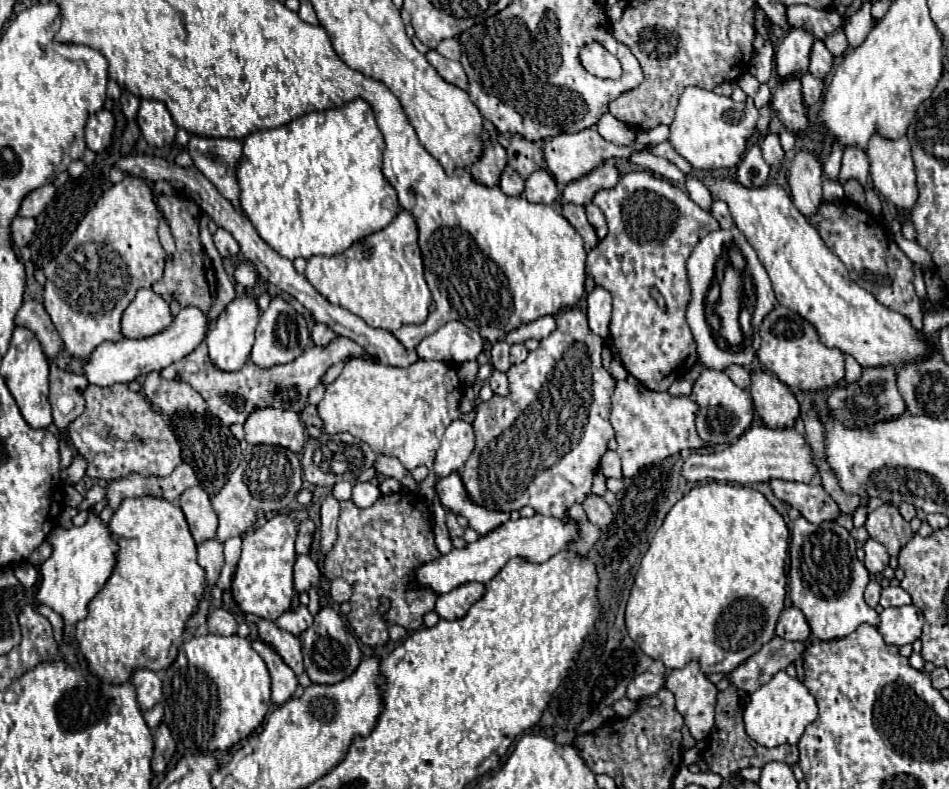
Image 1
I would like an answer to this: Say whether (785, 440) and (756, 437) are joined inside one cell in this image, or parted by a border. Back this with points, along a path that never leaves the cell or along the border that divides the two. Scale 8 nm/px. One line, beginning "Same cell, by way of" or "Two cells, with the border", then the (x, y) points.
Same cell, by way of (771, 439)

